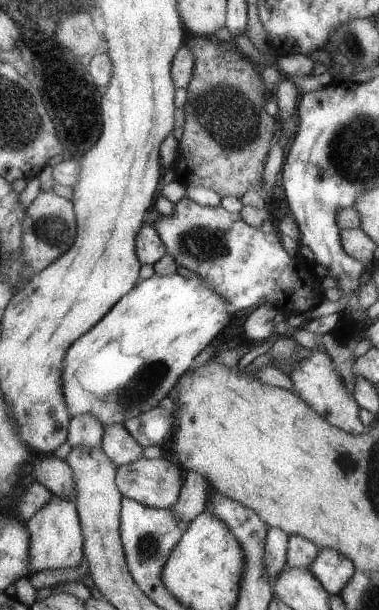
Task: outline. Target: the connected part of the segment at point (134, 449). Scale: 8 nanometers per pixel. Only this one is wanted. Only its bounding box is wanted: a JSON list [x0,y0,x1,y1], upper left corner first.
[102,424,144,467]

